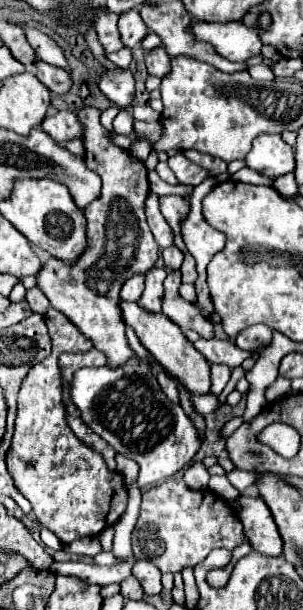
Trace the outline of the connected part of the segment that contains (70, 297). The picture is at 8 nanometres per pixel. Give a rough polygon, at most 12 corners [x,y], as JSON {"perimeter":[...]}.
{"perimeter":[[78,112],[102,196],[76,262],[50,258],[38,288],[120,368],[136,358],[120,288],[158,244],[146,166]]}

